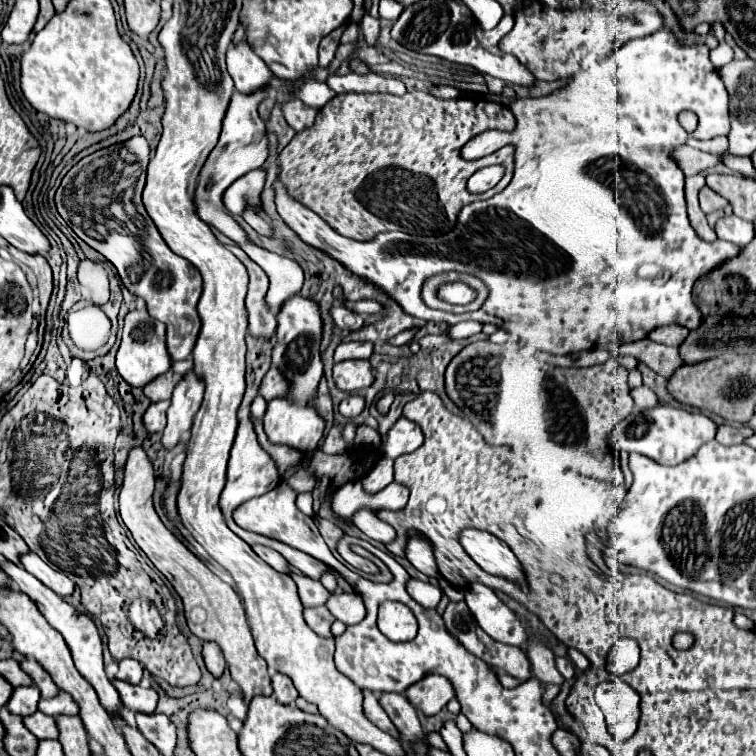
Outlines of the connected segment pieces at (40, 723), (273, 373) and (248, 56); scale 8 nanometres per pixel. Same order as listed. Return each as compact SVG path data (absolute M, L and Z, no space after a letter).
M36 712L28 718L24 718L24 724L26 728L38 738L38 740L44 740L44 738L58 738L60 730L56 726L56 720L44 712Z
M272 366L266 376L262 378L260 384L260 396L264 400L274 400L274 398L282 398L284 392L288 392L288 384L284 384L284 376L280 376L280 370L276 366Z
M246 40L238 44L230 44L226 52L226 62L238 92L244 92L244 94L256 92L262 86L268 86L270 80L274 78L268 66L264 64L264 60L256 52L252 52Z

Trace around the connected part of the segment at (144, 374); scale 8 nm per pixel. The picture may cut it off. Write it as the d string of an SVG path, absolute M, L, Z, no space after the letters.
M138 306L136 310L126 314L124 330L122 330L122 342L116 354L116 368L120 376L136 388L142 388L148 384L148 380L154 380L162 372L170 370L170 356L166 352L166 326L158 320L154 320L144 306Z

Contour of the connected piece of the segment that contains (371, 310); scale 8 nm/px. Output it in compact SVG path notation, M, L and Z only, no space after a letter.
M362 300L362 302L352 302L352 306L348 306L350 310L358 312L358 314L378 314L382 308L380 304L376 304L374 300Z

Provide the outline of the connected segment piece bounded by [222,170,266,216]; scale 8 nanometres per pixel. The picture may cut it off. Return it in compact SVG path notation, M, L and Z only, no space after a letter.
M252 170L248 174L244 174L242 178L238 178L234 184L230 184L230 188L224 192L222 200L224 200L224 206L230 214L242 214L244 210L244 204L250 202L250 204L256 204L258 202L258 194L264 186L264 170Z

